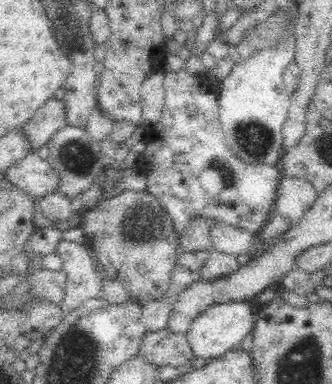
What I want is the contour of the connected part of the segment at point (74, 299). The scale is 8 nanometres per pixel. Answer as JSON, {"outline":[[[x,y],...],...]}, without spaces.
{"outline":[[[61,240],[61,242],[57,244],[57,250],[55,250],[55,252],[62,256],[63,271],[67,276],[65,296],[61,308],[68,312],[81,306],[83,302],[90,298],[101,298],[101,283],[97,271],[91,262],[91,258],[88,256],[87,246],[83,248],[81,244],[75,244],[75,242],[69,242],[69,240]]]}

